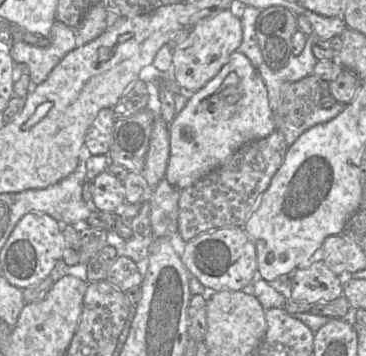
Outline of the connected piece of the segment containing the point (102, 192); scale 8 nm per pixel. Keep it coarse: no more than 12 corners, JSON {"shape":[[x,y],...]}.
{"shape":[[107,171],[94,179],[93,200],[114,212],[126,201],[123,183]]}

